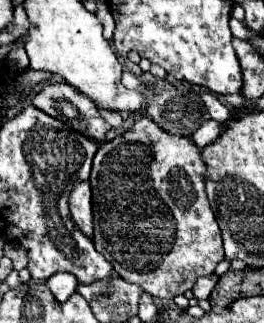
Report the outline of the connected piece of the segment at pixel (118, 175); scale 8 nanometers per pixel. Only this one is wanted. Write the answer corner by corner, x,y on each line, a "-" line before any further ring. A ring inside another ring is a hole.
141,114
127,132
105,142
97,150
91,176
95,176
97,252
113,264
121,278
141,286
155,300
173,300
175,296
185,294
193,288
197,278
213,274
215,266
225,258
221,232
205,194
205,162
191,138
169,134

